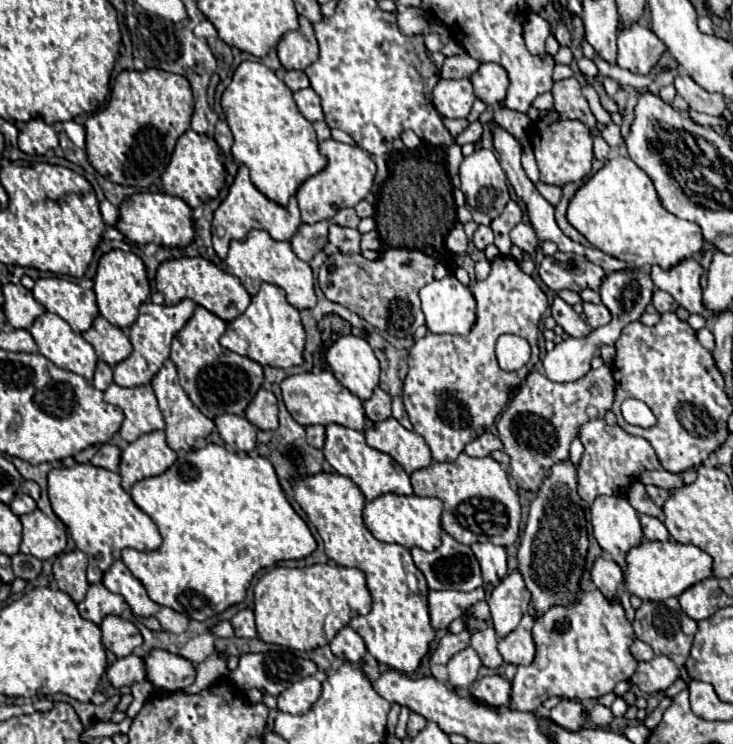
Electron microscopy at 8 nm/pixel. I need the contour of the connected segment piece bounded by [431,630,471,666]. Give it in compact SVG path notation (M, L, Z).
M463 630L463 632L459 632L459 634L447 632L447 634L441 638L437 650L433 652L431 664L433 664L433 666L435 666L435 664L447 664L457 652L465 650L467 646L471 646L471 632L469 632L469 630Z

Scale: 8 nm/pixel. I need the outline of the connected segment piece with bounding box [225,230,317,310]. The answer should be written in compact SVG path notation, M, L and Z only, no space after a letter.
M251 230L243 242L231 242L229 254L225 258L227 272L237 276L245 290L255 296L261 288L261 282L279 286L287 292L287 302L297 308L315 308L317 304L317 294L315 294L315 284L313 284L313 272L307 262L303 262L293 250L289 242L277 242L273 240L265 230Z

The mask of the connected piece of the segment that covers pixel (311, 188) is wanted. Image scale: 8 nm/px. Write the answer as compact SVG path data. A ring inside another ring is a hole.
M329 138L329 140L323 140L319 144L319 152L329 158L327 168L321 170L319 174L311 176L309 180L305 180L301 184L301 188L297 190L301 218L303 218L305 224L331 220L341 208L357 206L371 192L375 172L377 172L375 162L371 160L371 156L365 150L357 148L357 146L335 142L335 140Z

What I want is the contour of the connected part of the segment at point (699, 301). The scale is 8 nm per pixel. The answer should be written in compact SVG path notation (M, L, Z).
M695 258L683 260L671 270L661 270L659 266L651 268L651 280L655 288L669 292L679 306L683 306L689 314L699 314L705 320L711 320L715 312L705 308L703 304L703 288L699 278L703 276L703 268Z

